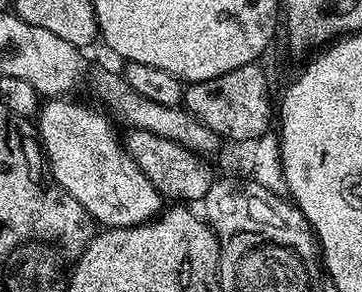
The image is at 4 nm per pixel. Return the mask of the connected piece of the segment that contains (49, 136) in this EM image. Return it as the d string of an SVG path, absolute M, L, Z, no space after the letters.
M73 99L46 100L35 118L35 132L41 143L41 152L49 163L49 172L54 181L59 187L63 187L63 191L67 191L67 195L79 199L81 206L98 226L122 229L152 221L163 208L163 198L159 191L155 191L147 175L139 171L139 163L131 159L119 133L117 137L113 130L114 122L100 108L92 109L81 101L69 100Z

